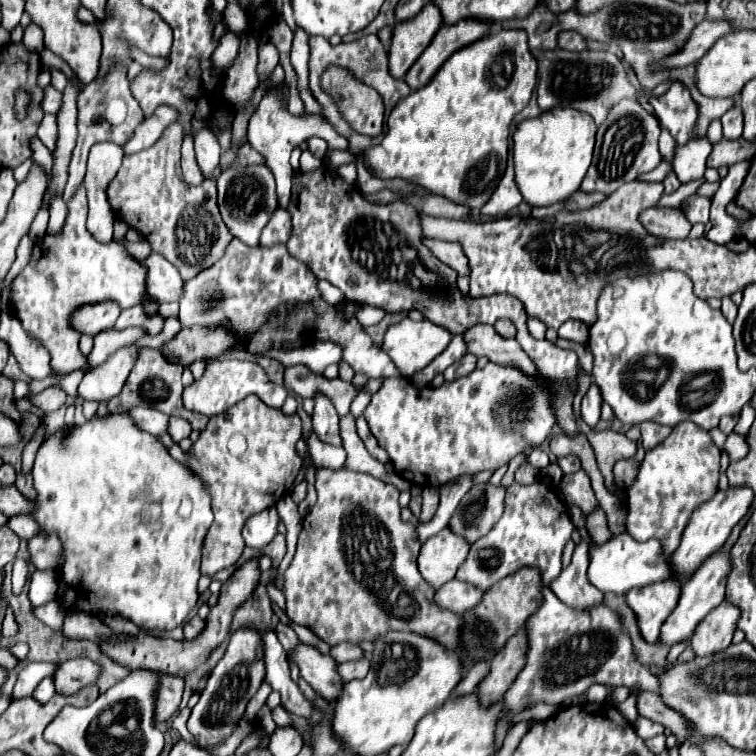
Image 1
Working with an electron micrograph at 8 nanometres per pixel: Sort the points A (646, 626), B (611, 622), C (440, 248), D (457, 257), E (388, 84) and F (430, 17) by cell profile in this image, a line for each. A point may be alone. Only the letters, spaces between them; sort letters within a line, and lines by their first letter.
A
B
C D
E
F

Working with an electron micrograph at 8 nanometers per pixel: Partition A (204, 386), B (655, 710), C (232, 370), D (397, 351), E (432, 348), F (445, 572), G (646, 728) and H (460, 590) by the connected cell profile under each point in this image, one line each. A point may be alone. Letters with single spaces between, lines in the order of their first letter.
A C
B
D E
F
G
H

